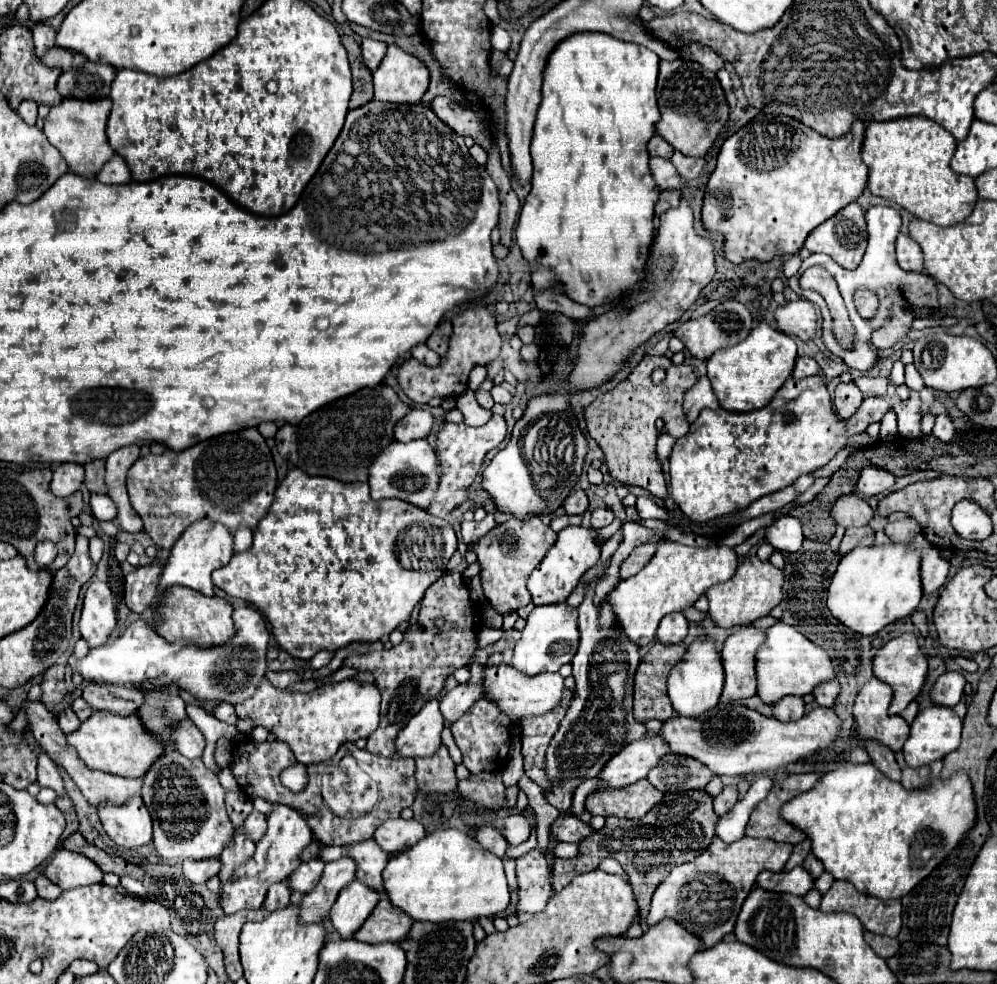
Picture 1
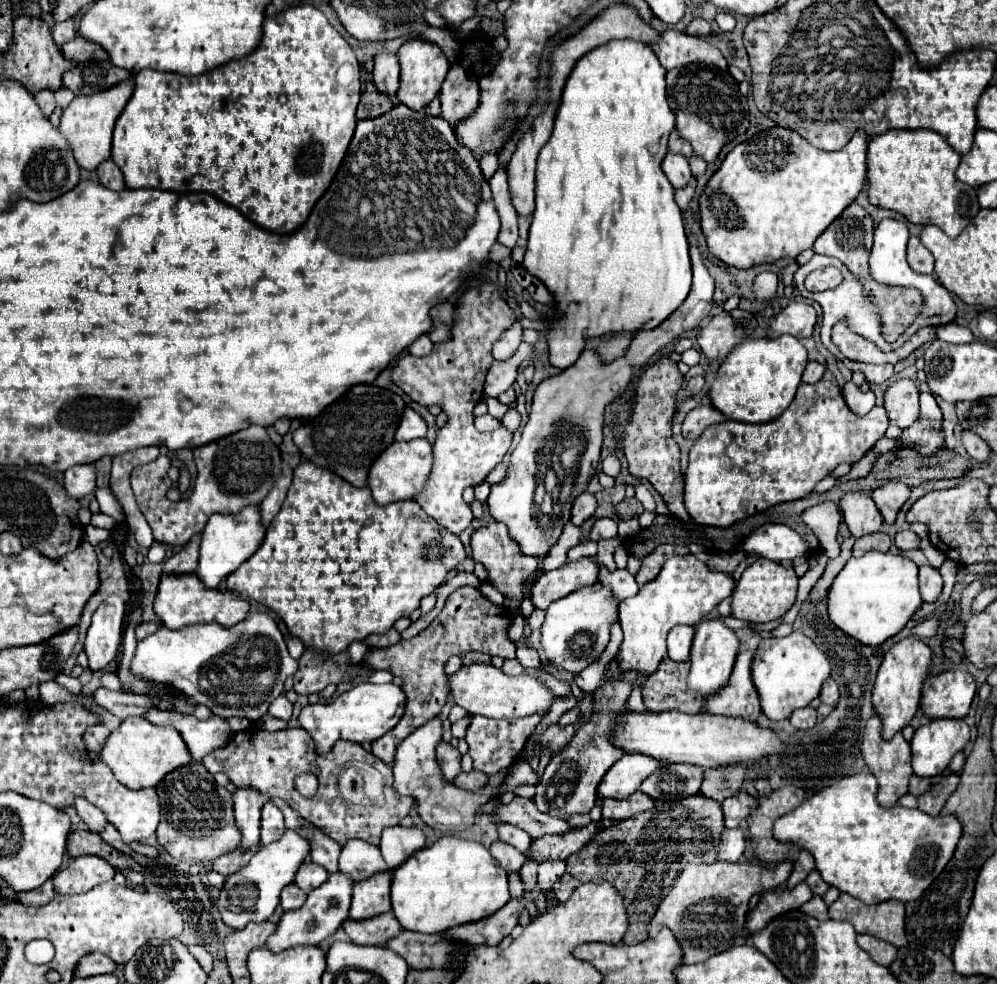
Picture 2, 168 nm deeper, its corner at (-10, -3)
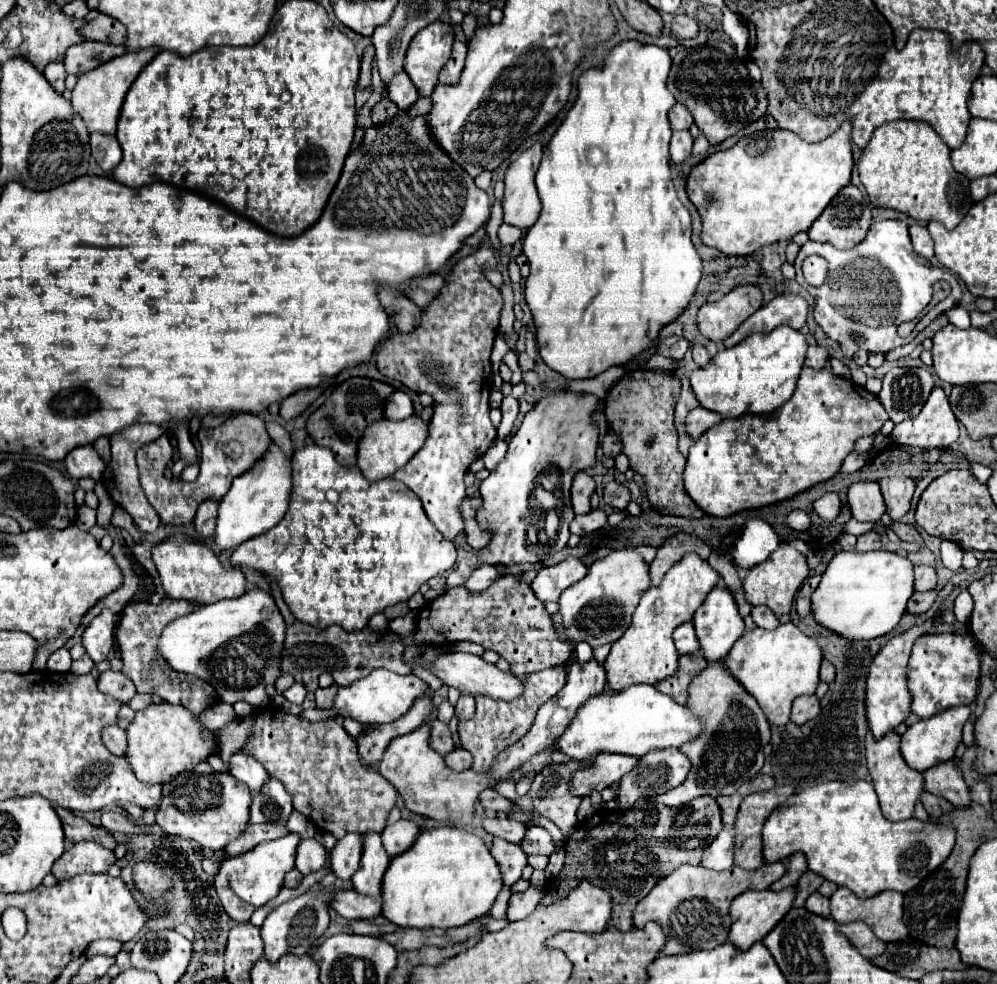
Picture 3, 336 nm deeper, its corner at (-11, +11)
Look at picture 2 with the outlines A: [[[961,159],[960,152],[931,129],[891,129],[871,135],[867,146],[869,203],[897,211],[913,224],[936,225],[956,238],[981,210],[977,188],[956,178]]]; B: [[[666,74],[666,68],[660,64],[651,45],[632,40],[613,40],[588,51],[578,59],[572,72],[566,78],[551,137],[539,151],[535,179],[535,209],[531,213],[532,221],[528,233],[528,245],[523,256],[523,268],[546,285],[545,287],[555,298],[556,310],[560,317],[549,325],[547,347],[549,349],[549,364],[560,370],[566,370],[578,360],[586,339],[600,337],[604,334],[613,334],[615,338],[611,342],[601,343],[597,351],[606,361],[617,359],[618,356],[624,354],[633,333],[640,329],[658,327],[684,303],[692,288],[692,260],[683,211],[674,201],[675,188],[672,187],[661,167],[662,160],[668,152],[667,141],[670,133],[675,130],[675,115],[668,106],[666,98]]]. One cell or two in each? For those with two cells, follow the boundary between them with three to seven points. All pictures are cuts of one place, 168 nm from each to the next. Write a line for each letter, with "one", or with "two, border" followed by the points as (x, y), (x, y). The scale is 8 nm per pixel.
A: one
B: one

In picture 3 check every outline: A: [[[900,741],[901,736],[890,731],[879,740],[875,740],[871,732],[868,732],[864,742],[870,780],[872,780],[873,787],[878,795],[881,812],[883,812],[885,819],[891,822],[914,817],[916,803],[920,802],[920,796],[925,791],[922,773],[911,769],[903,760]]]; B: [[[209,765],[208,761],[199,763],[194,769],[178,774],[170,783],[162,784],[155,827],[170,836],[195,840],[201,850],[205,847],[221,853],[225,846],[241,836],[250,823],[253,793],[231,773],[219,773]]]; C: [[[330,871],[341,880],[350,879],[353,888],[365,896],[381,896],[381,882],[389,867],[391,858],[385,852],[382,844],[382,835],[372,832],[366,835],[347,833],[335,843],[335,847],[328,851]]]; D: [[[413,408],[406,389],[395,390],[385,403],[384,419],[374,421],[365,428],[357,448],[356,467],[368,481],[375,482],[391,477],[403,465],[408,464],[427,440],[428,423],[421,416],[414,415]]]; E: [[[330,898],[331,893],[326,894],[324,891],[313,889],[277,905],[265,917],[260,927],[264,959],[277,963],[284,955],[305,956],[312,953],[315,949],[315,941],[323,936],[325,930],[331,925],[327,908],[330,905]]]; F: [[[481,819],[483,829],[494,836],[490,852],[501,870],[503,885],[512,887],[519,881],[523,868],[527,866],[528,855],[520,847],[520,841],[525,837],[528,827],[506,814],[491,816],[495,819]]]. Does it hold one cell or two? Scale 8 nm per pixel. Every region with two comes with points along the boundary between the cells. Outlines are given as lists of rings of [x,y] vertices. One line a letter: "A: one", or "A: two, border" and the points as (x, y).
A: one
B: one
C: two, border (362, 835), (359, 866), (351, 879)
D: two, border (414, 415), (407, 416), (401, 420), (384, 418)
E: one
F: two, border (494, 837), (499, 836), (519, 844)

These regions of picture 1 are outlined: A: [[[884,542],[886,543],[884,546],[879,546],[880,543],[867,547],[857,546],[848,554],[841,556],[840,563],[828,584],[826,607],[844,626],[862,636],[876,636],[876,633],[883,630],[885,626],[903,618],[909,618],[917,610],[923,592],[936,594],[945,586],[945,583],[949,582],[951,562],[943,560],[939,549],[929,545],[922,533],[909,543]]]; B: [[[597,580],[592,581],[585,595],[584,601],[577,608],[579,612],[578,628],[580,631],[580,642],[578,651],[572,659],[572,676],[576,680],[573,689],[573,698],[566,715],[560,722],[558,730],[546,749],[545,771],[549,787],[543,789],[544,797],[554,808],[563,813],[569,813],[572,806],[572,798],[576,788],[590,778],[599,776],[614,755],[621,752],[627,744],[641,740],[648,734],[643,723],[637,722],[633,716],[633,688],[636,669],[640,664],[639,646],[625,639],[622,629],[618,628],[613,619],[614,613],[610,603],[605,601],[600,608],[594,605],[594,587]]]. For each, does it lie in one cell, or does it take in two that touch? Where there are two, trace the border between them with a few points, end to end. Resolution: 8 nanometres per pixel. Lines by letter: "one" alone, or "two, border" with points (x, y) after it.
A: two, border (928, 545), (920, 551), (919, 573), (921, 589), (923, 591)
B: one

